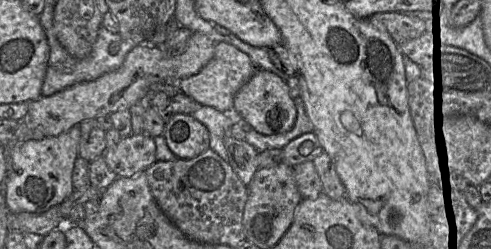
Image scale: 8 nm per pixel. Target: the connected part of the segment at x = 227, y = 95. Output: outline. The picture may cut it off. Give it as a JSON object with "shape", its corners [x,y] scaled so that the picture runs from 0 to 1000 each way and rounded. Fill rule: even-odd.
{"shape":[[[444,169],[436,189],[436,225],[401,293],[365,321],[367,369],[395,398],[411,426],[434,430],[452,454],[477,446],[477,386],[509,317],[523,269],[509,229],[462,169]]]}

